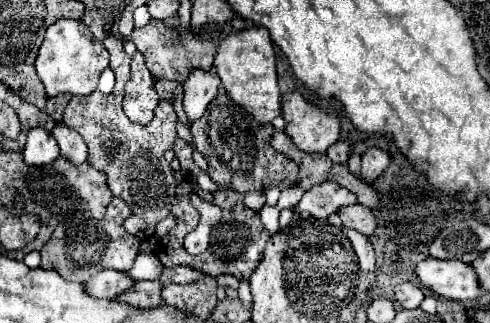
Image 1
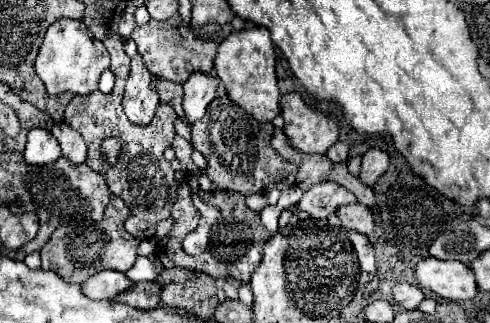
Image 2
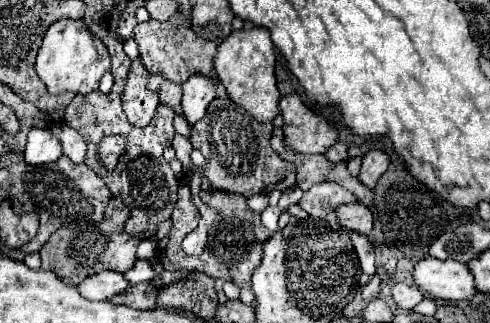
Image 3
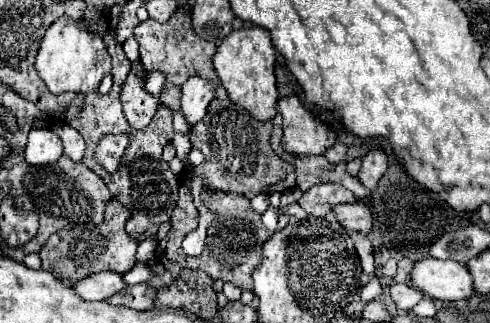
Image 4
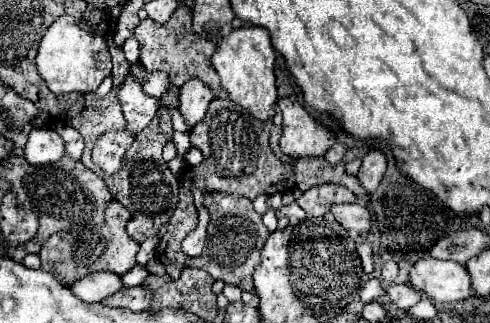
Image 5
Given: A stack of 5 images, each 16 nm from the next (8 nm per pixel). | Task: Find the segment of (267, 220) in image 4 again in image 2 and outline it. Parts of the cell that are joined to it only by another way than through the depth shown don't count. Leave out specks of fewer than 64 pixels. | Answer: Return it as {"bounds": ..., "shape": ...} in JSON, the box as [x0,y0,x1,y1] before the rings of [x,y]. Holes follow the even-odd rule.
{"bounds":[260,206,280,234],"shape":[[[266,206],[262,212],[260,212],[260,216],[262,216],[262,224],[274,234],[274,232],[278,232],[278,216],[280,216],[280,208],[278,206]]]}

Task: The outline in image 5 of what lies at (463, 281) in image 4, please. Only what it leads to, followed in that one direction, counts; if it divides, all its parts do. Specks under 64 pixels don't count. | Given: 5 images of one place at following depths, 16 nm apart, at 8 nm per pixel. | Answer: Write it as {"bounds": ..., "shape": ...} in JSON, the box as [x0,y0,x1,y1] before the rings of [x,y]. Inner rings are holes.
{"bounds":[410,256,470,302],"shape":[[[426,256],[410,272],[410,286],[434,302],[462,302],[470,296],[470,276],[462,264]]]}

